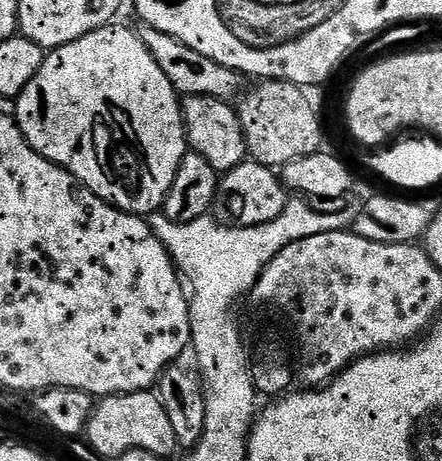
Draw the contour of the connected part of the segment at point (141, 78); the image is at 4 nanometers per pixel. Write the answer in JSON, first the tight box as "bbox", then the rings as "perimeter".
{"bbox":[16,25,188,216],"perimeter":[[[118,25],[102,26],[98,30],[88,32],[88,36],[80,36],[80,40],[72,40],[72,44],[64,44],[60,48],[49,51],[40,72],[36,72],[36,76],[32,76],[32,84],[28,84],[28,88],[24,88],[22,95],[16,99],[16,121],[23,136],[28,140],[28,144],[36,152],[40,152],[40,156],[44,156],[56,165],[70,171],[70,175],[82,183],[87,190],[92,191],[96,197],[103,198],[110,206],[116,207],[117,210],[123,210],[126,214],[150,216],[161,211],[162,203],[166,201],[168,192],[172,188],[172,180],[176,180],[180,160],[188,152],[186,125],[182,119],[180,95],[168,80],[168,76],[164,76],[164,68],[160,68],[160,64],[156,64],[156,56],[152,56],[152,52],[148,52],[141,33],[137,29],[129,30],[126,26]]]}

